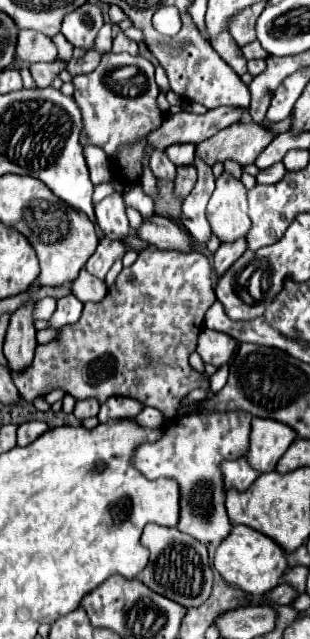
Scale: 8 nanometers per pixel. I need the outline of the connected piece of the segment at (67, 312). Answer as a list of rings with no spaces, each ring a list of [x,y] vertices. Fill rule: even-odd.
[[[66,295],[66,297],[58,299],[58,307],[56,307],[54,315],[48,319],[48,327],[60,329],[68,323],[76,323],[82,315],[82,307],[84,307],[84,303],[78,301],[74,295]]]

